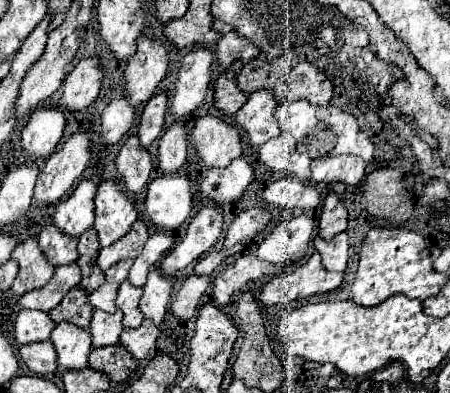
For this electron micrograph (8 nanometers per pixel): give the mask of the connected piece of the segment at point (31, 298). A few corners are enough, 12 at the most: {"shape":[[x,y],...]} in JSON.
{"shape":[[75,262],[55,268],[41,290],[23,294],[19,306],[49,312],[81,280]]}

